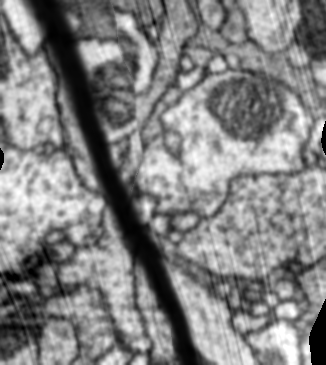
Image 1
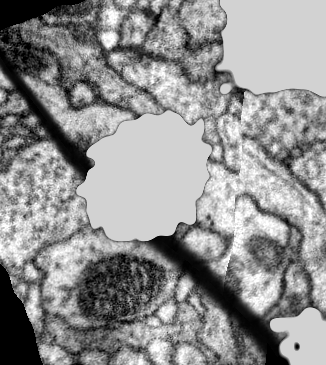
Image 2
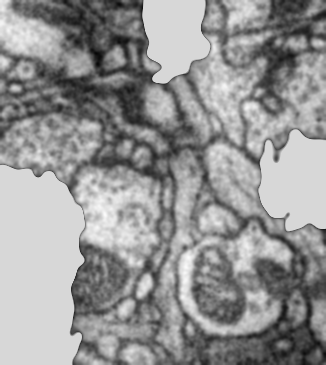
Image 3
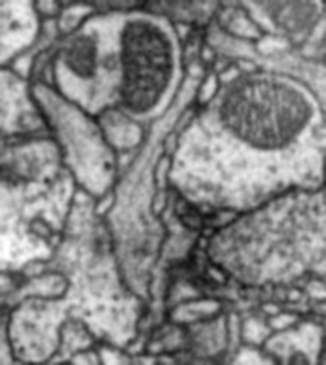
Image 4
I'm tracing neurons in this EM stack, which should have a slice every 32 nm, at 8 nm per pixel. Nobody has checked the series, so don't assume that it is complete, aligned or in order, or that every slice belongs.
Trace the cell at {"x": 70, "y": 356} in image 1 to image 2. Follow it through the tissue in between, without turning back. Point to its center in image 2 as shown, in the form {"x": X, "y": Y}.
{"x": 207, "y": 20}

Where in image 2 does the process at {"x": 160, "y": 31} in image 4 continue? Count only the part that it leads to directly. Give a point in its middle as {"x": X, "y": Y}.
{"x": 248, "y": 243}

